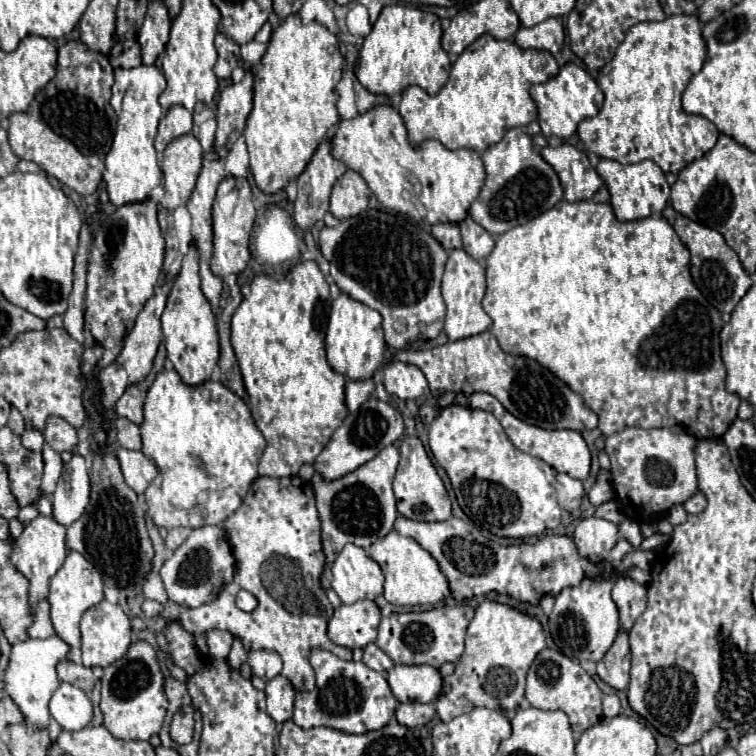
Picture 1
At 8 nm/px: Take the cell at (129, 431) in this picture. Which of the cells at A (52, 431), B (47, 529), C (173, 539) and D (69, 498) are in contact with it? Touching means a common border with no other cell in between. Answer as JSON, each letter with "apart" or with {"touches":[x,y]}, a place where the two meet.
{"A":"apart","B":"apart","C":"apart","D":"apart"}

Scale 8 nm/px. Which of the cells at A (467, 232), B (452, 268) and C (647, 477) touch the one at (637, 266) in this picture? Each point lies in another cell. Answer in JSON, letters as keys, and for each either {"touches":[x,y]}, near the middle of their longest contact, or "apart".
{"A":{"touches":[491,251]},"B":{"touches":[483,297]},"C":{"touches":[655,428]}}

